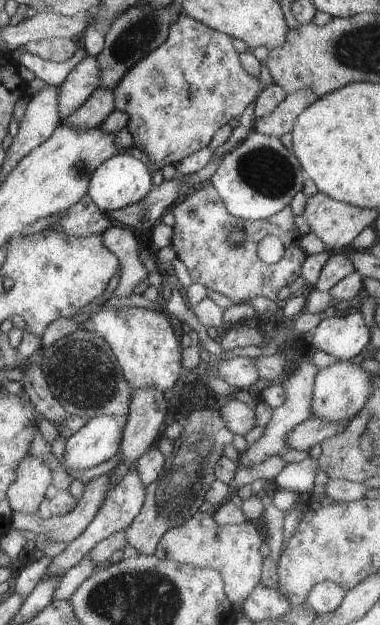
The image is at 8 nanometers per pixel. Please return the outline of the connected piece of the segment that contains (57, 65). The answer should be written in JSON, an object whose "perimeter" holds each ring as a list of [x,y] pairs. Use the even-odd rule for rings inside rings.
{"perimeter":[[[82,45],[71,59],[64,62],[44,60],[26,52],[20,55],[19,64],[28,68],[36,75],[36,78],[43,80],[47,85],[60,86],[66,80],[70,71],[87,55],[88,53]]]}

